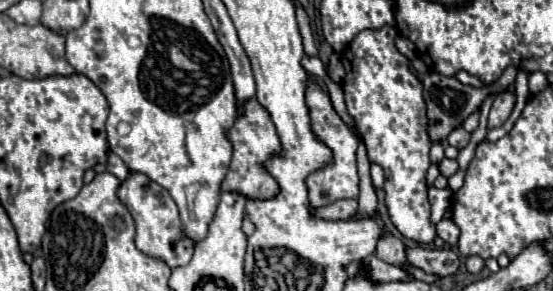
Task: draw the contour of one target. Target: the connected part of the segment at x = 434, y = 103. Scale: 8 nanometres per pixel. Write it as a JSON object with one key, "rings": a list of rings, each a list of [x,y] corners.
{"rings":[[[509,65],[501,79],[491,83],[491,85],[485,85],[481,89],[475,89],[475,87],[469,87],[469,85],[463,85],[459,79],[455,77],[445,77],[445,75],[439,75],[439,73],[427,73],[423,77],[423,99],[427,103],[427,119],[429,119],[429,127],[427,127],[427,133],[429,133],[429,139],[433,143],[445,143],[449,133],[457,127],[463,125],[463,121],[479,109],[479,105],[483,103],[483,99],[491,93],[491,91],[505,91],[513,81],[515,81],[515,75],[517,75],[517,67]]]}

